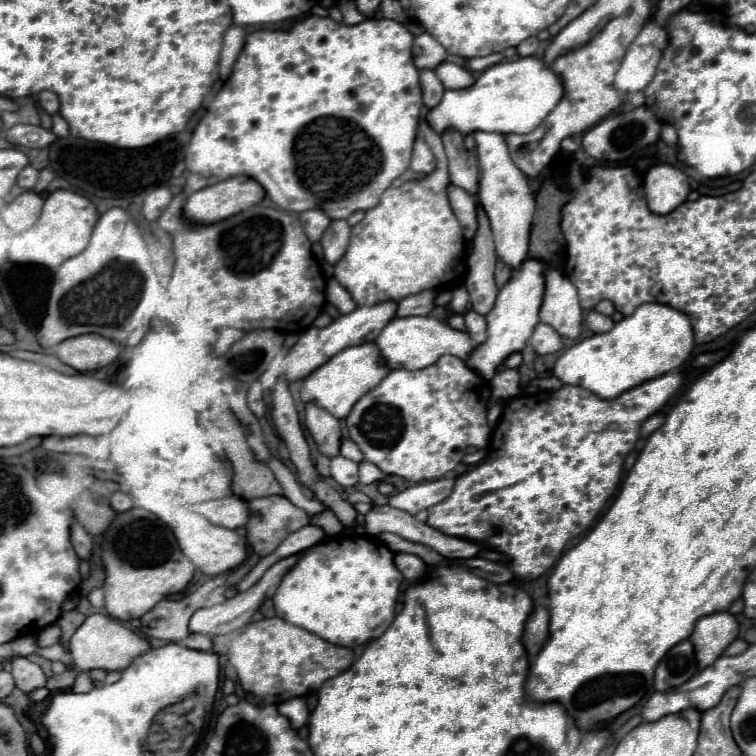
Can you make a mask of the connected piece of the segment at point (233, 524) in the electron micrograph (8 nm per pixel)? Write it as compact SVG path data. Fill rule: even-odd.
M229 495L229 497L217 499L217 501L199 503L197 511L203 517L207 517L213 525L221 525L227 529L243 527L247 523L247 515L249 515L247 503L237 495Z

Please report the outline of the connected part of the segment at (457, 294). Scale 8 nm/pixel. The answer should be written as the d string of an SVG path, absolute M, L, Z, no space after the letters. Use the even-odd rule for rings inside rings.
M459 287L453 291L451 295L451 303L447 305L447 309L451 309L453 313L463 313L465 307L469 303L469 295L467 295L467 289L465 287Z

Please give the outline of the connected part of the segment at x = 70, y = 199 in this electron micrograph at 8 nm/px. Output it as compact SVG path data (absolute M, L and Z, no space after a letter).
M57 189L45 199L39 221L31 229L23 231L15 243L9 243L7 257L13 263L37 263L57 269L65 259L81 253L87 247L97 219L97 207L87 197L69 189Z

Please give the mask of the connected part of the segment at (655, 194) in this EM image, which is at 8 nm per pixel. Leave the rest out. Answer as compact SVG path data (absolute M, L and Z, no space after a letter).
M669 163L653 165L645 175L647 205L653 213L665 215L679 207L689 193L687 175Z

